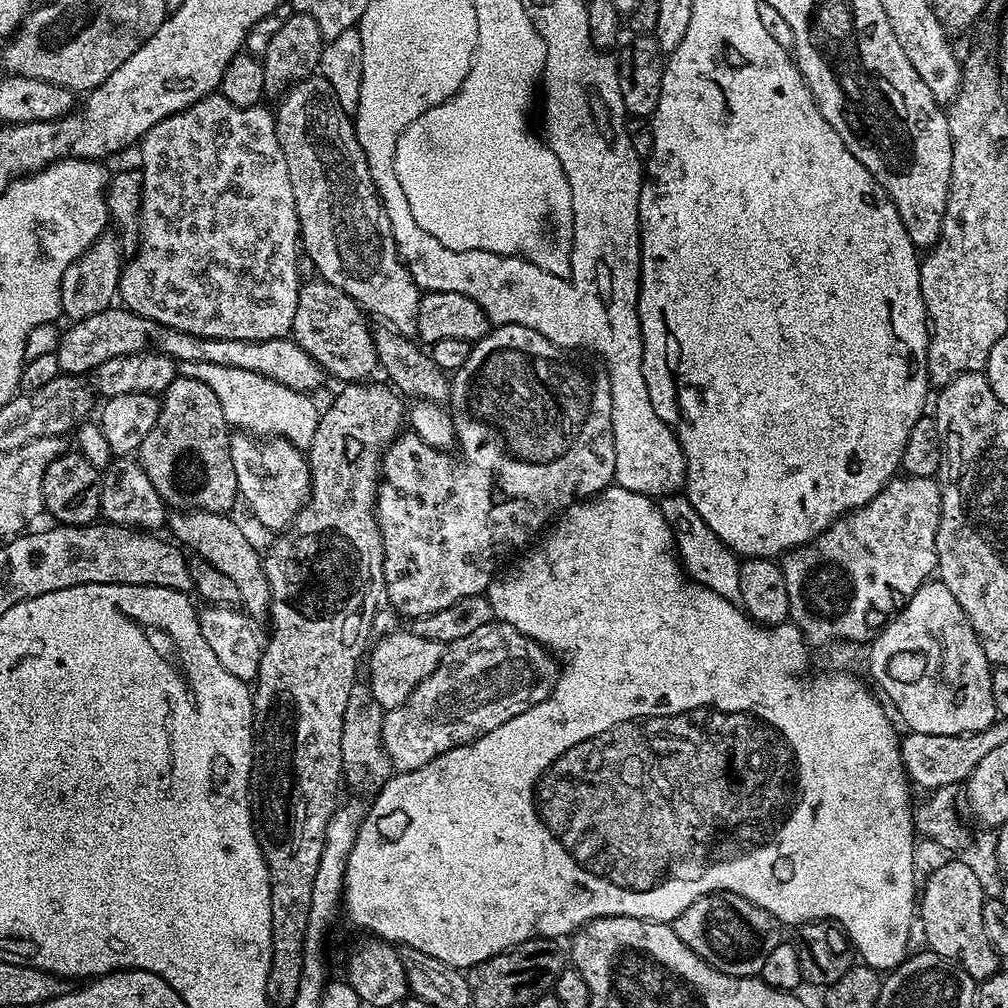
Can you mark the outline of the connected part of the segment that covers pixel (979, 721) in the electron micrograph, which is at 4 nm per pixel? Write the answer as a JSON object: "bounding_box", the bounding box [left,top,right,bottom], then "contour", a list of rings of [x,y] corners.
{"bounding_box":[868,579,998,735],"contour":[[[940,579],[927,580],[908,599],[906,606],[876,633],[870,647],[868,668],[876,679],[875,687],[888,695],[887,703],[896,707],[895,715],[898,720],[900,715],[899,723],[904,723],[909,733],[970,735],[986,730],[997,721],[998,713],[991,690],[993,665],[988,663],[982,642],[978,642],[978,634],[974,634],[974,626],[970,626],[962,606],[958,606],[958,598],[946,590]]]}

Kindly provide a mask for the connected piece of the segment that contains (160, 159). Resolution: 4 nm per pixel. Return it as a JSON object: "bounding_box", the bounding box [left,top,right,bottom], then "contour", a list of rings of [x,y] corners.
{"bounding_box":[118,94,302,340],"contour":[[[219,94],[203,96],[198,102],[194,102],[186,110],[174,113],[173,116],[162,118],[162,122],[155,124],[149,132],[139,141],[140,163],[138,168],[144,174],[144,188],[140,196],[140,210],[138,213],[139,221],[139,239],[136,241],[134,251],[132,253],[132,261],[125,263],[120,270],[120,291],[118,300],[123,307],[129,312],[133,312],[135,316],[141,316],[147,320],[152,320],[156,324],[161,324],[167,328],[174,330],[182,330],[186,334],[194,334],[202,338],[222,338],[223,340],[283,340],[291,333],[292,323],[294,322],[294,310],[298,310],[298,294],[300,293],[300,285],[302,277],[296,269],[296,252],[298,256],[298,237],[300,234],[300,223],[298,222],[298,214],[294,206],[294,190],[290,186],[290,170],[286,170],[286,157],[282,155],[282,146],[278,146],[278,134],[276,133],[276,117],[271,107],[257,106],[255,108],[239,108],[234,106],[234,102],[226,102],[226,98]]]}

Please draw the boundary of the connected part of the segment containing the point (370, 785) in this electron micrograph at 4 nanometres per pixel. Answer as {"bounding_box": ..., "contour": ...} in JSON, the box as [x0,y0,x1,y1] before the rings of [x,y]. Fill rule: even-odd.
{"bounding_box":[340,682,394,794],"contour":[[[358,682],[350,690],[350,699],[346,702],[346,714],[342,714],[342,746],[340,747],[340,767],[342,780],[345,785],[349,784],[356,792],[369,792],[375,794],[394,775],[394,769],[390,758],[384,749],[382,742],[382,722],[384,721],[385,709],[374,698],[374,694],[368,689],[367,683]]]}

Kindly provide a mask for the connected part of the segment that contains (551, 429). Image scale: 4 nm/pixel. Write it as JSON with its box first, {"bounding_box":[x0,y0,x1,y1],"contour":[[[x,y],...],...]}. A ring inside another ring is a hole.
{"bounding_box":[374,324,616,618],"contour":[[[501,324],[493,327],[481,340],[475,341],[470,350],[470,358],[466,358],[466,362],[462,362],[459,370],[451,373],[448,400],[450,405],[452,404],[451,415],[456,418],[464,416],[464,424],[462,420],[462,427],[458,432],[459,447],[464,447],[464,460],[456,461],[454,457],[448,456],[452,454],[447,451],[434,446],[426,446],[426,442],[422,442],[422,438],[418,438],[415,432],[408,430],[397,436],[385,448],[380,462],[381,478],[376,486],[374,513],[384,546],[382,584],[383,587],[388,587],[389,601],[387,600],[387,603],[392,611],[401,617],[415,618],[434,614],[438,610],[446,610],[446,606],[454,606],[454,602],[458,602],[462,598],[487,593],[488,585],[492,583],[501,567],[499,564],[515,548],[522,547],[544,523],[547,525],[553,517],[563,513],[569,504],[603,492],[616,479],[614,474],[614,462],[616,461],[614,458],[614,434],[612,433],[612,395],[610,394],[608,370],[599,359],[593,358],[583,351],[559,348],[554,342],[542,338],[542,334],[538,334],[538,330],[530,330],[526,326]]]}

